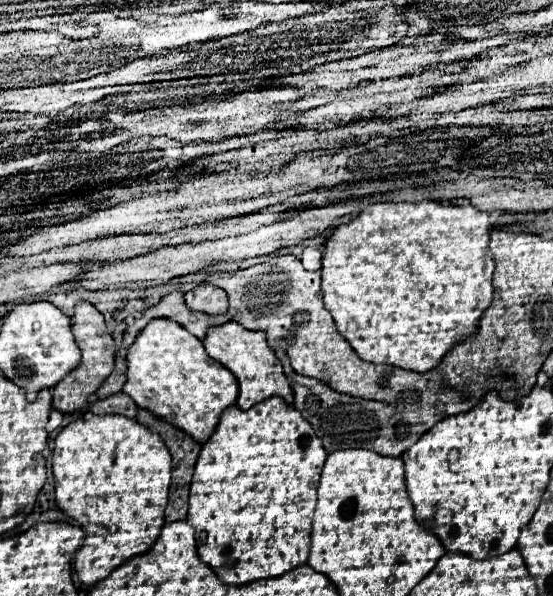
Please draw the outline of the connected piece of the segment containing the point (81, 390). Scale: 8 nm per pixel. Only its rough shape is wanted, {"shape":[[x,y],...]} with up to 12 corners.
{"shape":[[78,303],[72,333],[82,365],[52,389],[52,407],[86,407],[116,361],[102,313]]}

